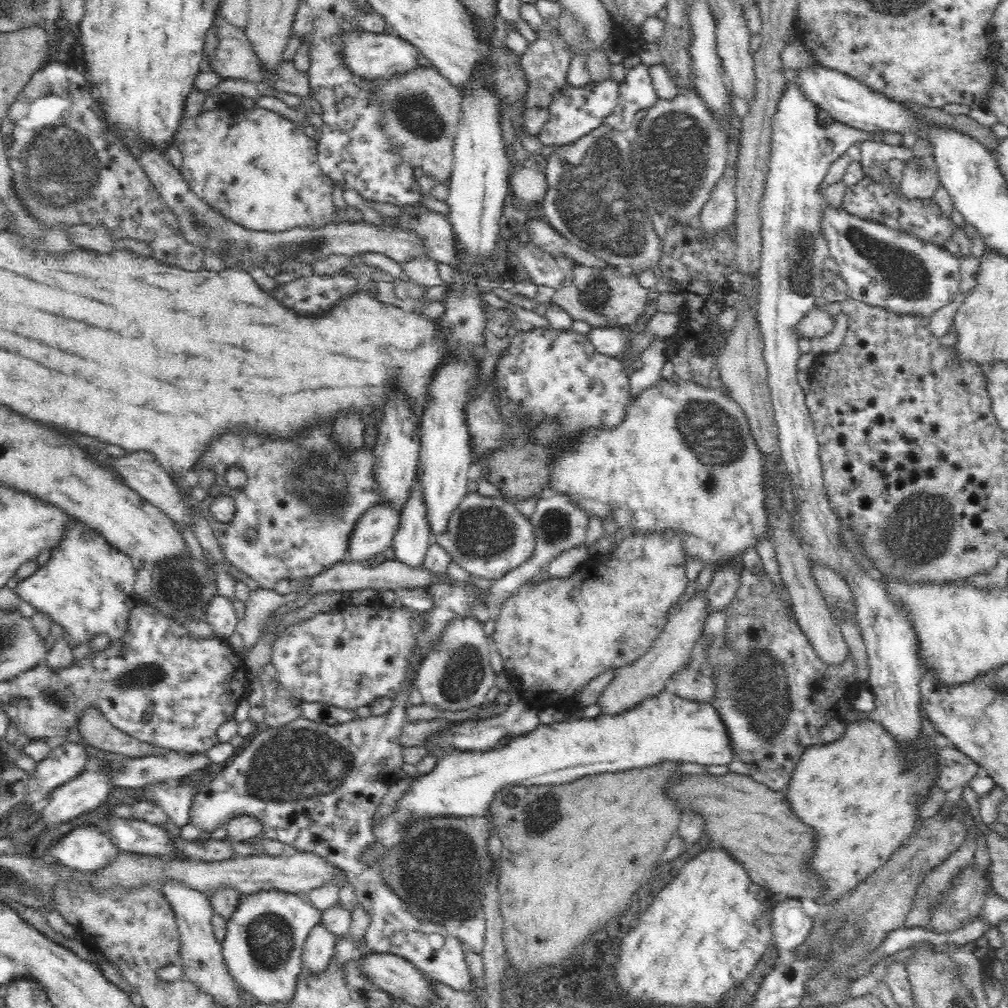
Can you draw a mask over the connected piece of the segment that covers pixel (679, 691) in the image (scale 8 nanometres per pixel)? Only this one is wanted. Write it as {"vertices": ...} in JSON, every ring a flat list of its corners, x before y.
{"vertices":[[694,669,674,674,675,694,688,702,712,705,718,687,714,678,694,673]]}

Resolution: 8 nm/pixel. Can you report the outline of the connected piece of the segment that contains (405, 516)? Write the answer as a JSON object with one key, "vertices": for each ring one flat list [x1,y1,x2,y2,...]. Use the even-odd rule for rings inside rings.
{"vertices":[[414,472,414,479,401,512,400,530,396,534,393,548,396,559,410,566,421,566,432,544,432,524,428,519,422,474]]}

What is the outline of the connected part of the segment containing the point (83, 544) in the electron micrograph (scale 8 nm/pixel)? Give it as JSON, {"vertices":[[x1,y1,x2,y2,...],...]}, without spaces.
{"vertices":[[75,519,63,525,61,540,51,550,51,558,44,566,20,580,15,588,17,595,38,611,48,613,52,622,61,622,74,644,99,633,107,633,111,640,120,638,126,614,136,604,137,570,132,557]]}

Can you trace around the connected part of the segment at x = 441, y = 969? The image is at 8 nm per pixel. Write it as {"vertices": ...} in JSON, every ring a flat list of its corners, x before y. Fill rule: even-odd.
{"vertices":[[410,690,406,693,402,693,400,696,394,699,394,707,387,713,379,716,370,715,368,718,359,721,348,720,346,717,343,721,338,724,328,724,316,722,314,720,308,720,303,716,290,722,290,724,285,724,284,726,279,726,278,728,271,728,267,731,262,731,256,733,251,737,251,745,246,747,243,752,241,752,230,765,224,767,217,775,213,778,208,785,201,785,192,794,192,804,189,808,188,824,192,824,196,830,200,832,210,832,212,833,216,828,221,826,224,828,233,818,243,817,244,815,256,818,256,821,260,821,260,832,264,834,264,839,276,839,290,846,294,846,300,851,312,851,324,858,327,858,329,862,335,863,336,866,343,867,347,874,350,875,351,883,355,886,356,896,365,909,371,914,371,924,367,928,367,933,364,936,364,940,369,946,372,947,374,953,378,955,391,954,399,957,406,957,406,960,413,962,420,970,424,971,433,980,439,981,440,983,445,983,454,989,466,988,468,980,470,980,470,973,468,973,468,967,465,961,465,954,460,947,461,940,459,937,452,937,448,935,444,926,440,922,434,920,427,920,426,918,420,918,419,915,415,914,415,911,411,909,408,904,407,899,402,898,398,892,396,892,391,887,391,882,387,881,387,865,385,862,384,850,380,848,377,850,377,855,372,862,364,860,364,852,368,848,372,848,376,843,376,837,372,834,372,821,376,811,384,796,388,794,388,788,390,785,396,782,395,774,402,770,402,747,403,743,401,738,403,732,405,731,406,724,404,722,404,710,408,705,407,695]]}

